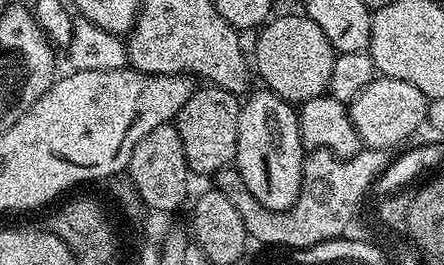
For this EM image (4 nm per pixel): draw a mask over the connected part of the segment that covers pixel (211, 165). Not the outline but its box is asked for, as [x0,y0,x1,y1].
[175,87,242,177]

